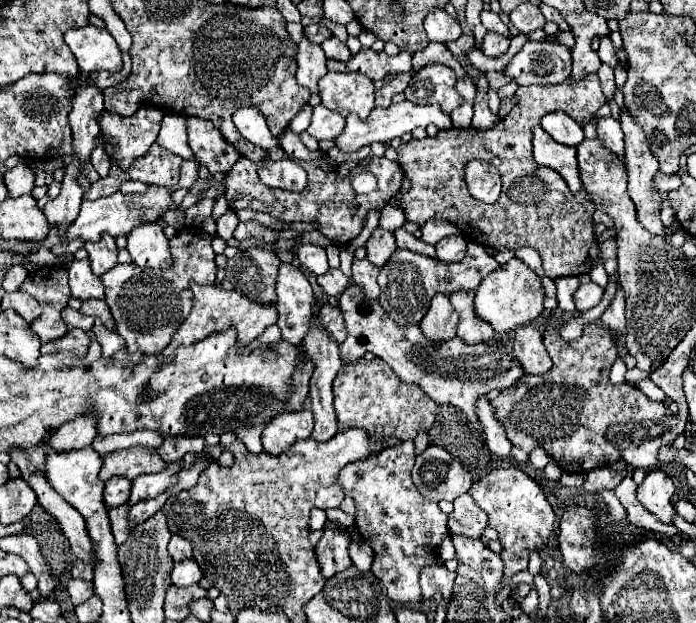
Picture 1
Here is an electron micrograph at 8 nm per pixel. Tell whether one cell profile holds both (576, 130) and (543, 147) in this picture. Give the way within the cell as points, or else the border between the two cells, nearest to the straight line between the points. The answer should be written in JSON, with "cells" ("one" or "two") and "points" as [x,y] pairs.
{"cells":"two","points":[[539,126],[542,126],[542,129],[554,141],[576,148]]}

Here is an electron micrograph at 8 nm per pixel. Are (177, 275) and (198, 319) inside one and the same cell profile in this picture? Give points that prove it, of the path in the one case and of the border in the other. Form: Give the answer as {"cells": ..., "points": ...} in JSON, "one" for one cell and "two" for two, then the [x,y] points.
{"cells":"two","points":[[157,354],[160,354],[172,342],[174,333],[178,331],[180,325],[190,314],[193,305],[193,291],[191,288],[193,284]]}

